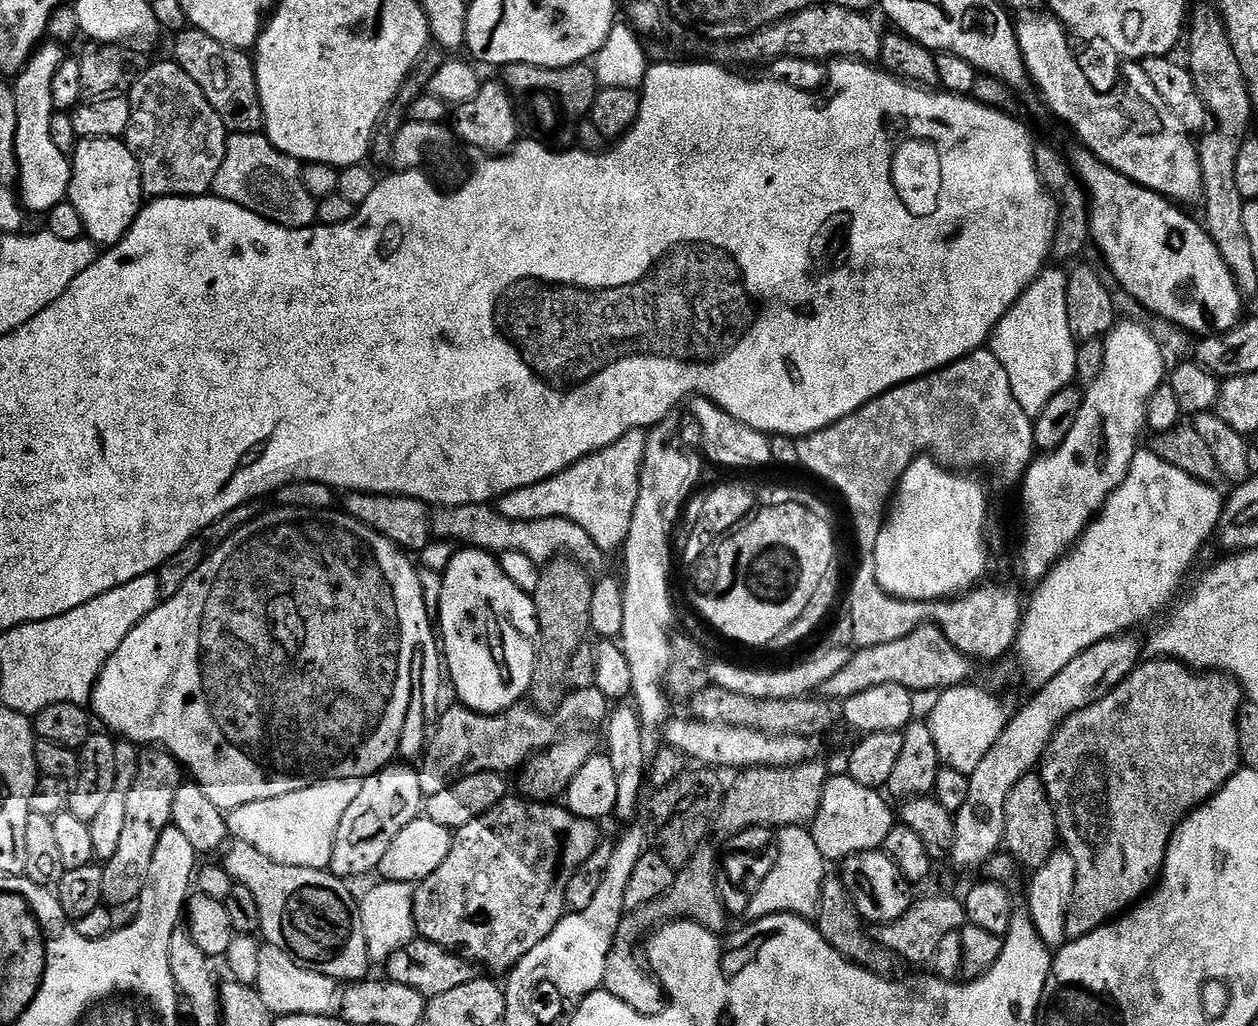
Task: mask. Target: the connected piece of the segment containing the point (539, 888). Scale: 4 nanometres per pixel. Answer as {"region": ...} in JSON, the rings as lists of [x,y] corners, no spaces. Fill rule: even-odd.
{"region":[[[505,798],[498,806],[494,806],[486,814],[482,814],[478,818],[474,818],[474,822],[470,822],[466,826],[455,829],[452,838],[452,849],[450,854],[446,854],[446,862],[442,862],[442,866],[438,866],[438,870],[434,870],[434,874],[430,874],[430,878],[421,880],[415,885],[414,891],[414,922],[416,923],[417,933],[423,939],[434,942],[438,946],[442,946],[451,952],[457,952],[463,960],[470,960],[477,965],[485,964],[492,972],[507,973],[516,967],[516,963],[526,954],[530,954],[530,950],[534,950],[534,946],[538,946],[538,942],[542,942],[542,938],[546,938],[554,930],[554,926],[558,926],[558,922],[566,915],[566,886],[570,882],[570,878],[574,878],[574,874],[578,870],[578,866],[582,866],[582,862],[586,862],[586,858],[590,858],[590,854],[594,854],[594,850],[601,844],[602,836],[598,829],[597,821],[583,820],[578,818],[567,807],[557,805],[552,802],[529,802],[527,799],[512,800],[513,798]]]}

